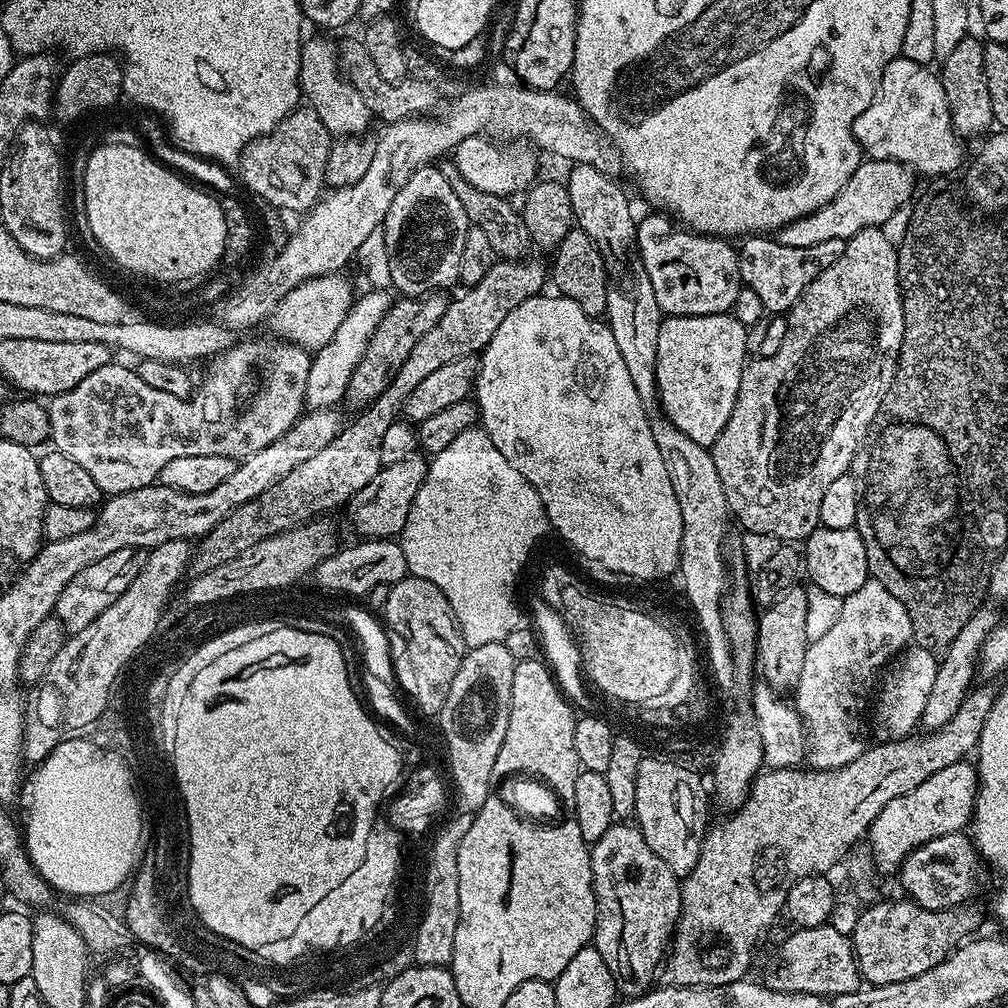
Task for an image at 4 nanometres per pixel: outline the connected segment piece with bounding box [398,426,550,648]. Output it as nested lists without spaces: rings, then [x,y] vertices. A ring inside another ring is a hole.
[[[477,426],[462,430],[462,434],[458,434],[458,438],[450,442],[450,446],[446,446],[446,450],[437,452],[431,457],[428,473],[414,498],[414,506],[410,506],[410,514],[406,518],[406,526],[401,530],[398,542],[406,554],[409,573],[418,578],[426,578],[426,582],[434,582],[434,586],[438,586],[438,590],[446,594],[446,602],[450,602],[452,613],[456,615],[456,622],[460,626],[461,641],[468,648],[477,648],[501,643],[506,638],[506,634],[510,634],[510,630],[521,627],[520,608],[516,605],[516,579],[519,578],[520,571],[523,570],[524,563],[532,552],[532,547],[543,538],[544,531],[549,531],[549,528],[548,515],[542,506],[542,498],[538,498],[538,490],[534,490],[534,486],[530,486],[530,482],[526,482],[526,478],[522,478],[522,474],[518,474],[518,470],[510,466],[510,462],[506,462],[505,456],[498,454],[498,446],[490,442],[483,427]]]

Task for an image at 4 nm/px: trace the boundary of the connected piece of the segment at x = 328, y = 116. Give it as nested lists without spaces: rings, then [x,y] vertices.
[[[320,36],[314,37],[313,40],[305,39],[300,45],[300,95],[306,101],[307,107],[312,108],[314,114],[318,114],[318,118],[322,118],[322,126],[326,126],[326,130],[334,138],[347,138],[367,133],[368,123],[373,123],[372,111],[368,109],[366,102],[362,102],[362,94],[340,70],[337,45],[335,43],[332,45],[330,41],[323,40]]]

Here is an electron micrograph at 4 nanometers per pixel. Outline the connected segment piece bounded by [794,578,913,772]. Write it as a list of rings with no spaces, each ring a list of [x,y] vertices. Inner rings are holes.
[[[870,578],[862,590],[854,590],[854,594],[843,597],[842,610],[834,626],[830,626],[822,638],[809,643],[806,662],[802,665],[802,678],[798,678],[794,689],[796,712],[802,718],[804,735],[808,738],[806,764],[809,769],[821,772],[841,768],[846,766],[846,762],[854,762],[854,758],[869,747],[870,740],[864,737],[864,711],[867,708],[869,711],[874,681],[912,643],[910,614],[906,614],[906,606],[902,606],[902,602],[898,602],[882,582]]]

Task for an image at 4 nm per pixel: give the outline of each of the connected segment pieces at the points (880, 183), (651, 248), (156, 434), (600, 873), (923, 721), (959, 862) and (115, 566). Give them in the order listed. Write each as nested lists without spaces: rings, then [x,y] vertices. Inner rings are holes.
[[[865,159],[850,174],[850,182],[842,186],[842,190],[827,204],[814,214],[806,214],[775,233],[775,240],[782,246],[814,246],[818,242],[826,242],[829,238],[846,241],[858,230],[878,228],[884,225],[886,218],[894,214],[894,210],[913,199],[912,179],[914,173],[902,162],[893,160]]]
[[[660,210],[649,211],[649,216],[640,216],[636,226],[636,243],[635,251],[640,251],[638,262],[646,270],[646,278],[650,278],[650,286],[654,286],[654,298],[658,298],[658,306],[664,316],[713,316],[719,312],[725,314],[731,313],[734,306],[734,298],[738,298],[738,290],[742,287],[740,283],[740,271],[738,270],[738,252],[735,247],[731,248],[727,239],[710,236],[703,232],[694,232],[687,227],[678,226],[677,221],[673,217],[665,214]]]
[[[244,340],[233,343],[219,356],[211,357],[204,381],[199,381],[190,400],[174,398],[146,386],[131,367],[123,368],[119,362],[102,366],[94,374],[82,378],[78,386],[47,401],[50,422],[50,444],[53,449],[73,462],[79,462],[98,482],[101,493],[108,496],[142,490],[157,483],[162,466],[174,458],[194,458],[202,454],[229,456],[237,462],[253,456],[262,446],[270,446],[282,438],[300,419],[305,409],[306,378],[310,375],[312,356],[309,349],[300,348],[288,340]]]
[[[614,822],[606,830],[606,834],[602,834],[602,838],[598,838],[595,844],[590,848],[592,854],[592,885],[594,886],[594,894],[596,895],[596,931],[594,933],[594,946],[598,950],[598,954],[602,954],[602,959],[606,961],[606,966],[610,966],[610,974],[614,974],[616,986],[619,995],[624,998],[634,996],[643,996],[645,992],[653,987],[652,979],[656,976],[656,971],[661,971],[662,965],[665,963],[672,933],[676,930],[676,923],[680,920],[680,886],[681,881],[672,873],[670,866],[666,866],[666,862],[662,862],[662,858],[658,858],[658,854],[654,854],[654,850],[650,850],[650,846],[646,846],[646,838],[642,838],[639,828],[632,822]]]
[[[981,606],[976,609],[970,622],[966,622],[966,626],[962,626],[962,630],[958,630],[958,638],[954,638],[954,642],[950,642],[950,646],[943,649],[936,666],[934,686],[930,690],[930,698],[926,698],[926,710],[920,719],[919,727],[921,729],[938,729],[946,726],[946,722],[950,722],[950,718],[954,718],[954,714],[958,712],[958,706],[962,706],[962,702],[974,687],[972,679],[977,679],[980,647],[986,642],[986,638],[997,623],[998,615],[996,616],[995,610]]]
[[[967,831],[942,834],[914,849],[898,869],[903,895],[931,912],[959,909],[980,888],[980,875],[986,865]]]
[[[138,548],[114,550],[114,554],[106,554],[106,558],[98,558],[98,562],[90,562],[90,566],[78,570],[78,574],[66,582],[66,590],[62,590],[56,603],[54,614],[64,623],[65,633],[71,634],[90,626],[90,622],[110,606],[110,602],[118,602],[118,598],[126,594],[130,582],[138,578],[138,570],[147,557],[147,551]]]

